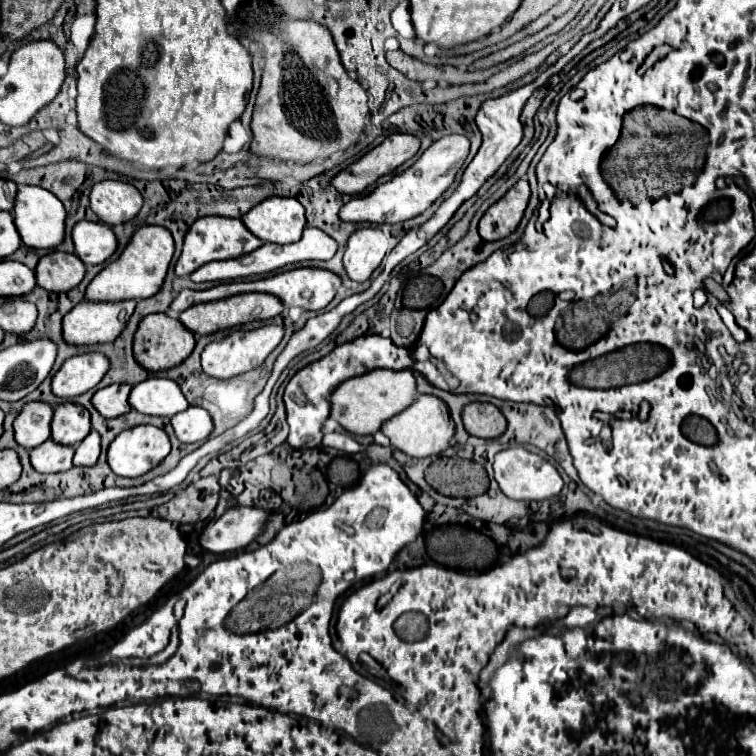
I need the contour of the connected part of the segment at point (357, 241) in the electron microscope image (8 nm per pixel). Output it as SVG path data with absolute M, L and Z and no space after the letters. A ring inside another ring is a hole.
M360 228L346 244L344 268L354 282L366 282L388 252L388 240L380 228Z

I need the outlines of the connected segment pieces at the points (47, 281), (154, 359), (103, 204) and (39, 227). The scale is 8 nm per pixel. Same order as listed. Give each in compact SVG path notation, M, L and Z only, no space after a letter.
M48 252L40 258L36 266L38 286L50 292L66 292L76 288L84 278L86 266L76 254L66 252Z
M152 314L152 316L146 316L136 330L134 356L140 366L156 372L156 370L166 370L166 368L172 368L172 366L184 362L186 356L194 350L194 344L196 344L196 336L192 332L188 332L188 328L184 328L184 324L180 324L180 320L170 318L166 314Z
M104 180L92 186L90 206L104 224L116 226L132 220L140 212L142 196L128 182Z
M18 186L16 204L14 204L14 224L26 246L48 248L48 250L56 248L64 238L64 218L66 218L66 210L52 192L40 186Z

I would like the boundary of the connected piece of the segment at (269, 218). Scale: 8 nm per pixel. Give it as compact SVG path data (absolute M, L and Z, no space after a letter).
M270 196L264 204L256 204L252 212L246 212L242 222L262 242L292 244L300 240L306 218L304 206L296 198Z

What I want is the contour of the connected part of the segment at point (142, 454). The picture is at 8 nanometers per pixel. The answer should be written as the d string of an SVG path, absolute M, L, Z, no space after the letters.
M134 426L120 432L108 448L108 464L116 476L136 478L156 468L170 454L170 440L162 428Z

